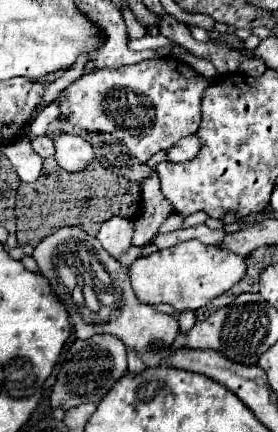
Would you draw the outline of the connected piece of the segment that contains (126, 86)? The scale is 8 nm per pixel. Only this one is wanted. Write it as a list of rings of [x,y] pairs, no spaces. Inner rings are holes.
[[[175,58],[143,60],[121,68],[103,68],[69,84],[57,98],[61,118],[85,130],[107,132],[119,138],[129,152],[147,162],[155,152],[171,148],[187,134],[195,134],[201,122],[201,98],[209,80],[189,64]]]

